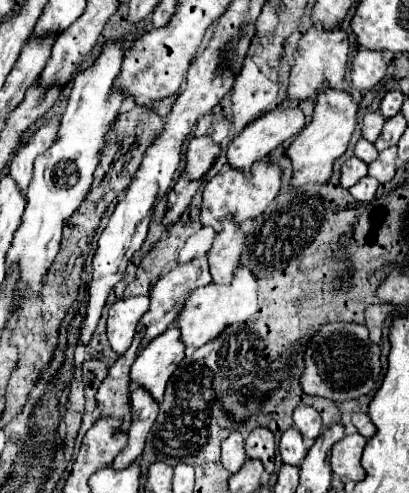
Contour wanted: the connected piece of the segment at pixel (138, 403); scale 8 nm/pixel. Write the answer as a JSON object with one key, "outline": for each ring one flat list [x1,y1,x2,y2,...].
{"outline":[[142,386,132,390,130,400,132,400,132,426,128,430,128,444,112,462,112,468,116,468,116,470,126,468,128,464,132,464,142,454,146,436,152,430,156,416,160,412,160,404]]}

